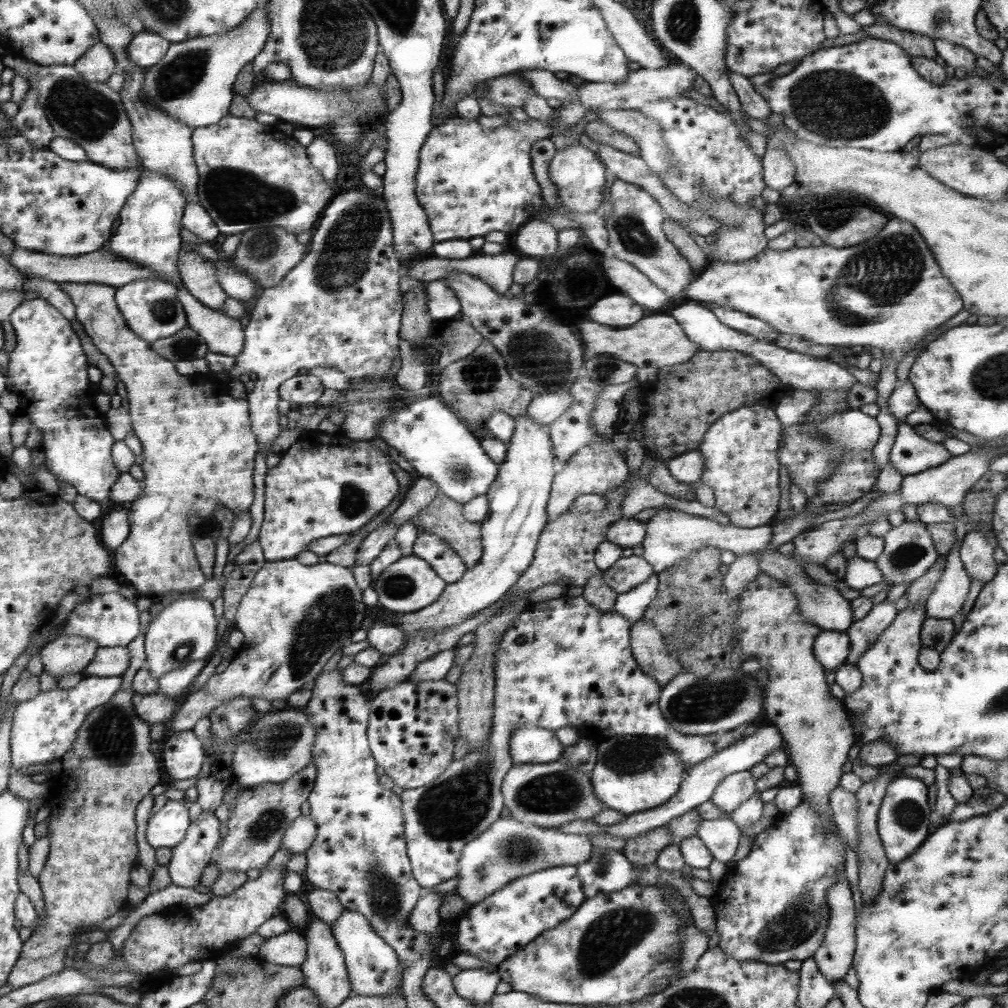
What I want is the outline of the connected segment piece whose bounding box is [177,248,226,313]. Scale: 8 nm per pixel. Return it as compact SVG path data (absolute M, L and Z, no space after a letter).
M181 248L177 258L177 270L183 287L193 298L209 310L222 312L226 295L210 260L192 249Z

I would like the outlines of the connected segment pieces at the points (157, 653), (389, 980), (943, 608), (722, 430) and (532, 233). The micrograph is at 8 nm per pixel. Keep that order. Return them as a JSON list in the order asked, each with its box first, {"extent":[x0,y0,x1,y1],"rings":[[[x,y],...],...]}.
[{"extent":[144,597,215,678],"rings":[[[183,597],[175,599],[149,623],[144,634],[144,665],[151,678],[161,678],[163,674],[183,668],[193,660],[205,659],[215,646],[215,618],[211,604],[199,598]]]},{"extent":[330,910,401,996],"rings":[[[345,910],[330,926],[337,944],[343,951],[352,994],[359,996],[389,994],[393,986],[398,984],[398,973],[401,972],[401,962],[396,951],[372,929],[366,918],[351,910]]]},{"extent":[924,540,971,619],"rings":[[[962,540],[955,542],[945,555],[944,573],[924,604],[925,616],[929,618],[952,619],[965,602],[971,580],[966,575],[958,553],[961,543]]]},{"extent":[697,406,782,526],"rings":[[[765,406],[741,407],[717,418],[697,448],[704,456],[704,469],[697,484],[704,482],[711,487],[714,507],[735,526],[771,525],[779,500],[777,457],[782,431],[779,421],[774,410]]]},{"extent":[512,218,557,259],"rings":[[[531,218],[513,232],[512,248],[529,259],[555,257],[556,234],[557,231],[548,222]]]}]

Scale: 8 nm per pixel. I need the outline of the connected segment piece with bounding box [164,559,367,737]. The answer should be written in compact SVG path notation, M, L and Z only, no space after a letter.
M295 559L264 561L237 605L234 628L244 636L242 646L219 674L211 675L201 688L186 696L180 709L175 709L174 715L166 724L164 737L191 731L200 718L207 717L213 709L236 698L262 698L270 702L278 698L285 700L293 690L313 681L333 652L349 642L351 634L361 628L367 612L367 606L361 601L361 591L351 568L330 562L303 566Z

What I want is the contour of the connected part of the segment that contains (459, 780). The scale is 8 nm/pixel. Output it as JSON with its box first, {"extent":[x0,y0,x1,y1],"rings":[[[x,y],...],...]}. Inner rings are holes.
{"extent":[399,594,744,890],"rings":[[[563,594],[560,597],[549,599],[546,601],[536,602],[529,604],[525,610],[518,614],[517,618],[513,620],[511,626],[504,630],[503,637],[500,638],[499,645],[497,645],[495,652],[495,708],[492,712],[492,729],[489,733],[489,739],[483,747],[475,749],[475,751],[467,752],[465,757],[452,761],[448,765],[448,769],[437,777],[434,781],[428,785],[424,785],[413,789],[404,789],[399,795],[401,803],[404,804],[404,837],[407,839],[407,855],[409,862],[412,867],[412,876],[420,887],[424,890],[434,890],[443,886],[448,886],[451,882],[455,881],[457,874],[459,874],[459,860],[461,858],[461,849],[472,841],[475,837],[479,837],[489,825],[493,825],[500,818],[501,810],[503,810],[503,795],[500,793],[501,785],[503,784],[504,776],[510,769],[512,769],[512,756],[510,754],[510,739],[512,738],[513,731],[521,725],[535,725],[541,728],[549,730],[557,730],[563,726],[570,726],[575,728],[578,737],[585,737],[590,739],[593,743],[599,744],[605,739],[617,737],[620,735],[630,736],[645,736],[648,738],[661,738],[664,742],[669,744],[669,748],[672,748],[676,752],[677,756],[680,756],[681,764],[684,764],[685,772],[689,771],[689,768],[693,768],[699,763],[703,763],[705,759],[713,757],[713,754],[724,750],[727,746],[731,747],[737,740],[744,738],[743,734],[739,734],[740,728],[736,728],[733,731],[717,732],[715,734],[705,734],[705,736],[695,736],[679,734],[677,730],[672,727],[672,723],[663,715],[663,712],[659,707],[660,698],[660,685],[653,677],[645,674],[636,662],[636,659],[632,657],[630,646],[629,646],[629,622],[625,617],[617,614],[613,609],[609,609],[608,612],[603,612],[597,607],[594,607],[592,603],[589,603],[586,599],[581,596],[571,598],[567,594]]]}

